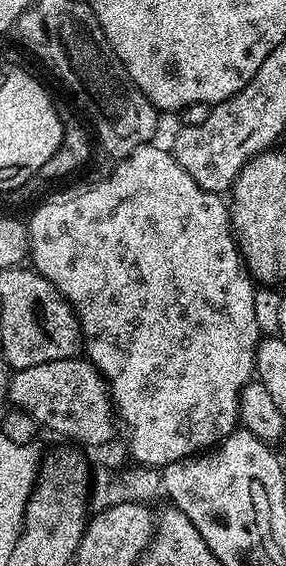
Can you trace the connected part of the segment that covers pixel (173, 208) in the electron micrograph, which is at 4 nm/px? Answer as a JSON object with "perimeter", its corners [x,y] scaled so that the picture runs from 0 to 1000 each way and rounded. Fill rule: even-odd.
{"perimeter":[[[500,256],[437,281],[416,281],[395,292],[385,309],[346,323],[290,334],[248,352],[203,352],[192,359],[147,359],[98,387],[105,410],[101,463],[115,477],[168,495],[259,544],[273,571],[287,576],[294,627],[367,670],[385,686],[385,703],[399,707],[409,739],[441,753],[441,783],[455,788],[455,804],[472,820],[510,829],[573,829],[594,818],[668,809],[794,776],[836,753],[832,717],[850,684],[892,661],[888,625],[902,615],[902,542],[888,537],[895,500],[867,484],[843,451],[832,449],[832,424],[818,420],[818,405],[804,399],[797,359],[776,345],[699,334],[643,299],[608,283],[605,272],[566,260]]]}

